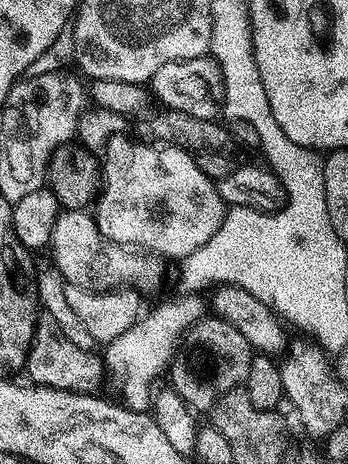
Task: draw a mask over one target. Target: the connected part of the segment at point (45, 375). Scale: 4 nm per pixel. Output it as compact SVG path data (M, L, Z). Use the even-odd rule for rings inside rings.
M40 311L39 320L35 324L31 349L27 355L26 379L32 384L66 392L98 393L99 387L103 384L103 376L105 377L105 364L100 357L98 360L95 354L92 349L73 346L73 342L69 342L61 326L53 322L53 314Z

